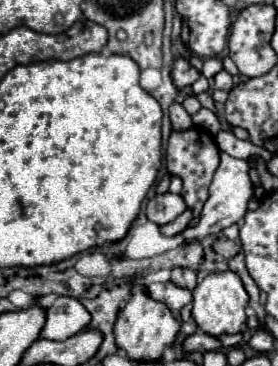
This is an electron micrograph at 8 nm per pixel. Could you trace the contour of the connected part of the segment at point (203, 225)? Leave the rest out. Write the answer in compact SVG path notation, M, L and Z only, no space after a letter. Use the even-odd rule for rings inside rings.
M220 152L220 166L214 172L214 180L210 184L210 196L208 196L208 200L206 200L202 212L200 212L198 224L188 226L180 232L180 236L184 238L184 244L190 244L194 240L202 240L208 234L220 232L220 230L236 224L238 220L242 220L244 214L246 214L248 200L252 196L254 196L254 190L252 190L252 182L250 182L250 176L248 176L248 162L232 158L226 152Z

